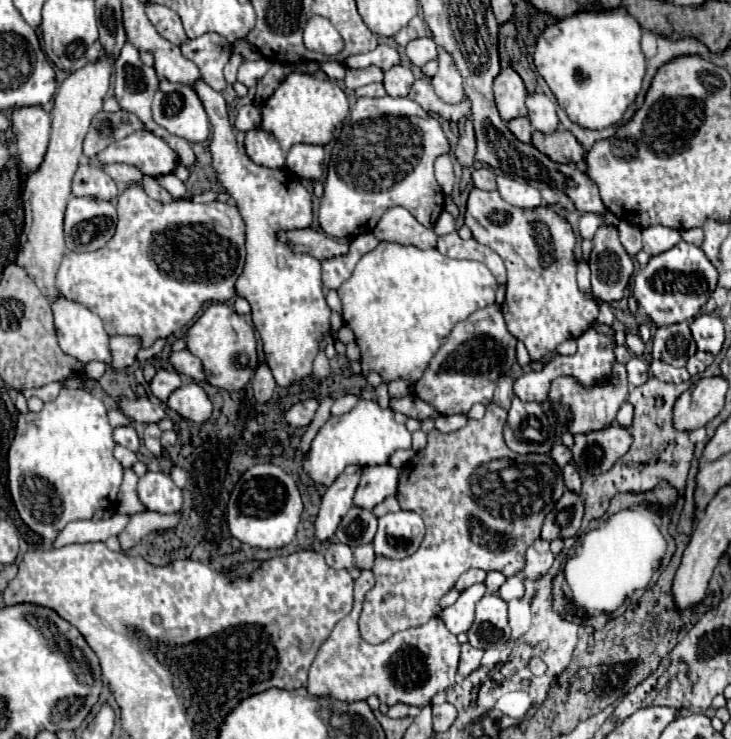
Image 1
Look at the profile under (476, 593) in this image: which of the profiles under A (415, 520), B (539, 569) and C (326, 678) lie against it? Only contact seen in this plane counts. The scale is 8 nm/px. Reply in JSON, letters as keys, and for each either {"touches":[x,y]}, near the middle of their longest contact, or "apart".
{"A":"apart","B":"apart","C":{"touches":[446,626]}}

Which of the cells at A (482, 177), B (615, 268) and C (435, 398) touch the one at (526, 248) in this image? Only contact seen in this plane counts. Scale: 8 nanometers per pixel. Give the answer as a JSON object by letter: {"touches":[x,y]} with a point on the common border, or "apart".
{"A":{"touches":[485,189]},"B":{"touches":[594,296]},"C":{"touches":[506,325]}}

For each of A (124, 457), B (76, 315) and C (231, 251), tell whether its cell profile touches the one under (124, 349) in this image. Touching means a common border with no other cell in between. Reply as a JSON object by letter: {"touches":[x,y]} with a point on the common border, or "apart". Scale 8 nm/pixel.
{"A":"apart","B":{"touches":[109,351]},"C":{"touches":[128,336]}}

